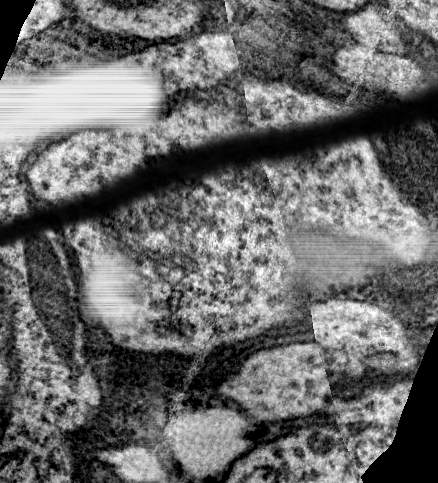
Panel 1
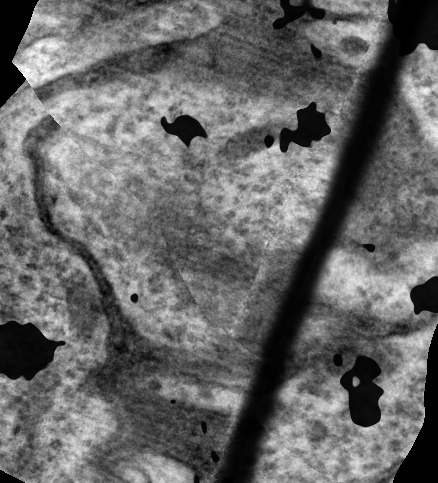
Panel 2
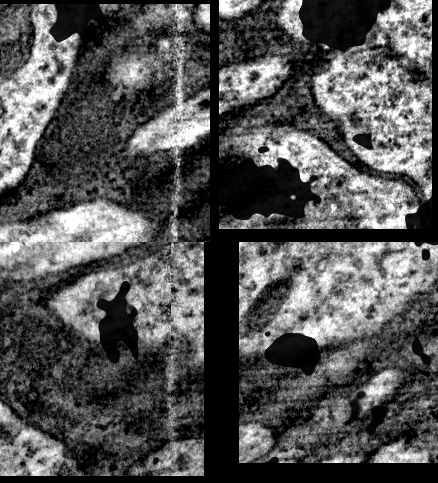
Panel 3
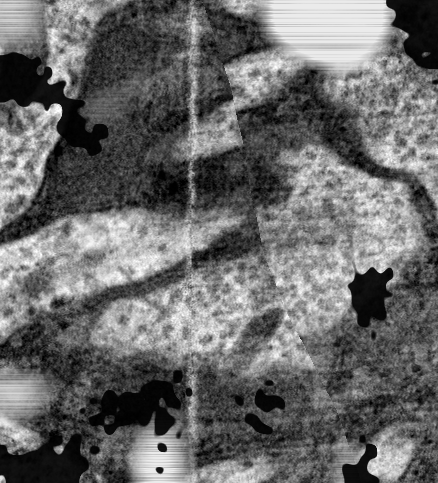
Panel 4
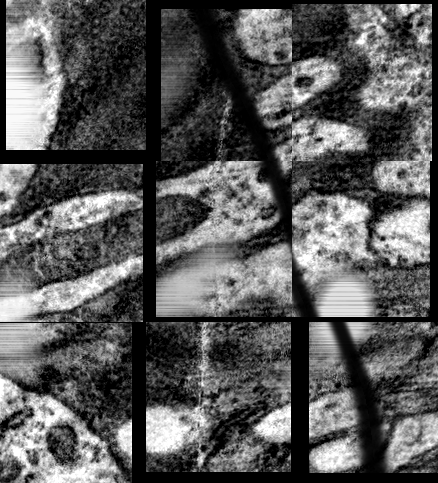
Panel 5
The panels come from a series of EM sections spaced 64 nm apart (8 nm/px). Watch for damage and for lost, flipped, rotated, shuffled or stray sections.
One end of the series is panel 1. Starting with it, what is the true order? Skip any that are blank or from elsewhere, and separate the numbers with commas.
1, 2, 3, 4, 5

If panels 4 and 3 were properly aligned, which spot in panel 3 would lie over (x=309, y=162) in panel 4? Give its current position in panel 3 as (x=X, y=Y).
(x=307, y=166)

